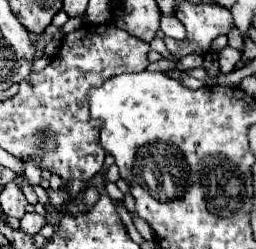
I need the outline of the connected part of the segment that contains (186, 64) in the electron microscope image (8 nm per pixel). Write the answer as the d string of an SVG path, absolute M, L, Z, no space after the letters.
M197 53L190 54L184 58L181 58L177 63L176 66L180 71L186 71L189 69L202 67L204 62L204 58L202 55Z

